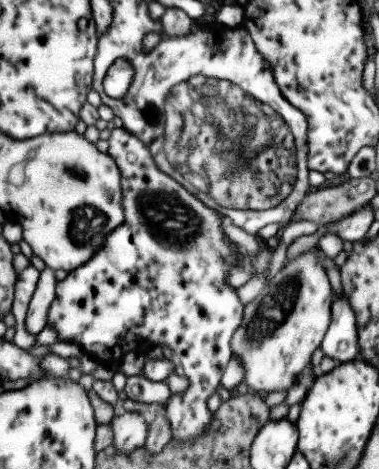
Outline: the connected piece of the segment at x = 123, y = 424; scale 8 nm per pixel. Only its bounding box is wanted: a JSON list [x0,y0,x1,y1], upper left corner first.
[111,411,149,453]

